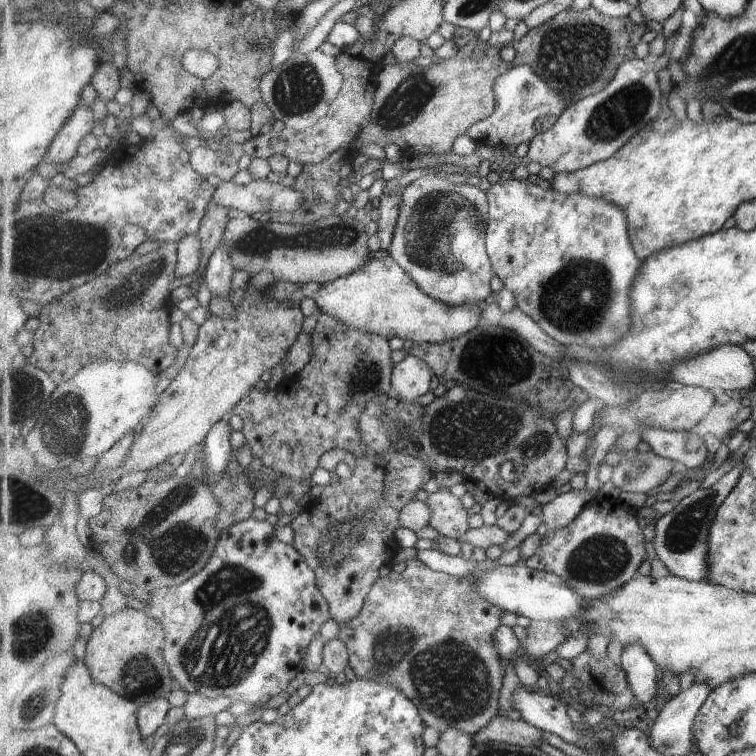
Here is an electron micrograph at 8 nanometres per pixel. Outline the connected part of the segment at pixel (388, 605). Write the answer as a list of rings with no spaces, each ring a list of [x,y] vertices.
[[[412,559],[408,562],[408,568],[403,572],[394,570],[392,565],[390,572],[386,576],[380,577],[375,586],[372,587],[371,594],[368,595],[364,610],[354,620],[340,625],[340,638],[346,643],[351,654],[351,668],[356,672],[358,678],[368,678],[371,681],[387,682],[388,685],[394,685],[406,693],[418,706],[423,714],[423,719],[428,727],[434,727],[441,734],[447,733],[451,729],[458,729],[467,732],[469,735],[475,735],[478,731],[486,728],[493,718],[499,715],[501,694],[507,677],[507,668],[499,654],[499,648],[495,641],[496,631],[504,626],[502,624],[503,608],[487,601],[479,591],[473,586],[477,581],[471,579],[471,574],[465,577],[440,572],[429,568],[418,560]]]

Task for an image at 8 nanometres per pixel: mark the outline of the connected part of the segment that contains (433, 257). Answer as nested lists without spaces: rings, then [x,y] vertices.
[[[429,173],[425,177],[412,182],[404,190],[403,197],[404,203],[401,210],[401,217],[397,224],[395,239],[393,240],[393,244],[387,247],[393,254],[394,260],[398,261],[405,269],[407,269],[424,291],[431,294],[436,300],[444,301],[447,305],[456,305],[457,307],[469,304],[480,305],[481,303],[488,302],[488,300],[492,300],[494,292],[492,291],[492,286],[490,286],[490,280],[494,278],[495,269],[487,247],[487,236],[489,235],[491,217],[491,202],[487,191],[479,188],[476,180],[469,179],[464,185],[457,185],[452,184],[452,182],[449,182],[448,180],[442,180],[442,178],[436,176],[436,174]]]

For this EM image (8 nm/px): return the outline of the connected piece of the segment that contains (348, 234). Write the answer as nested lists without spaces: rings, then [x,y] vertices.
[[[343,214],[328,215],[305,225],[264,222],[253,216],[231,219],[225,240],[237,270],[245,270],[250,278],[270,272],[282,281],[293,283],[334,282],[365,265],[373,253],[368,246],[370,235],[366,232],[366,222]]]

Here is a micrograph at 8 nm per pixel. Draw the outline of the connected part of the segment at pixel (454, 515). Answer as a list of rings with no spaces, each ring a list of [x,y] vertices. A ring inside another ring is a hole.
[[[450,488],[440,489],[430,494],[427,503],[433,508],[431,526],[446,537],[460,540],[469,530],[469,511],[461,498],[450,492]]]

